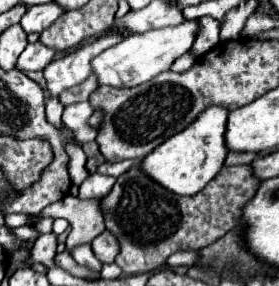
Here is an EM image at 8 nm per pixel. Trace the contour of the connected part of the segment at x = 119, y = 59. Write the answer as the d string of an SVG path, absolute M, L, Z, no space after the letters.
M192 20L182 22L180 26L170 26L170 28L160 28L160 30L150 30L144 34L132 34L126 36L122 42L116 46L104 50L92 60L92 72L98 78L98 86L112 86L112 88L130 88L138 86L142 82L152 80L154 76L170 70L172 62L188 52L192 48L196 36L196 24Z

